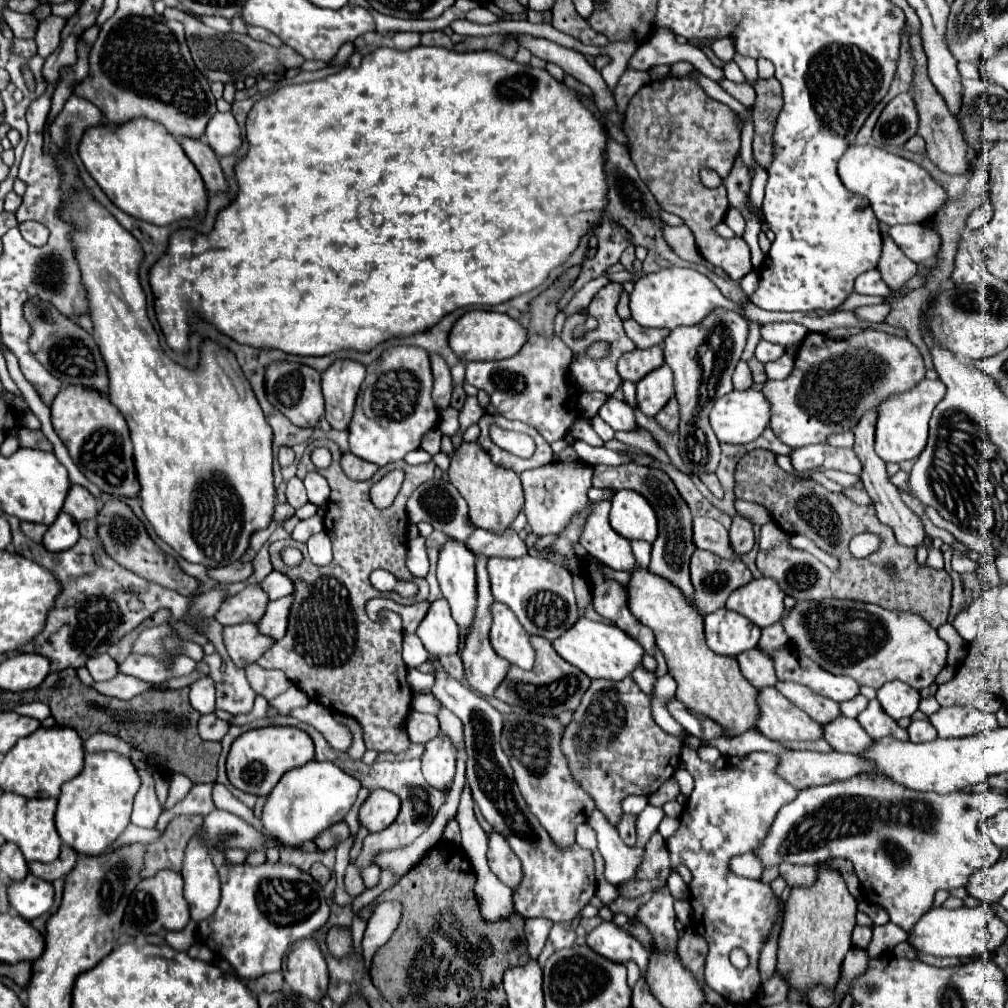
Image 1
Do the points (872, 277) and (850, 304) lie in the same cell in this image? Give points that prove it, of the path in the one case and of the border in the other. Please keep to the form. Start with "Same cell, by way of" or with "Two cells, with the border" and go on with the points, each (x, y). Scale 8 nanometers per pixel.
Two cells, with the border (853, 291), (856, 291), (858, 294), (862, 295), (870, 295), (876, 297), (882, 296), (888, 298)

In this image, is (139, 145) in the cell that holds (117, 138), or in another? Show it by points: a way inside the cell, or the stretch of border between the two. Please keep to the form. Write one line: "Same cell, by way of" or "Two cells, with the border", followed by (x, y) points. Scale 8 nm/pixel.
Same cell, by way of (116, 145)

